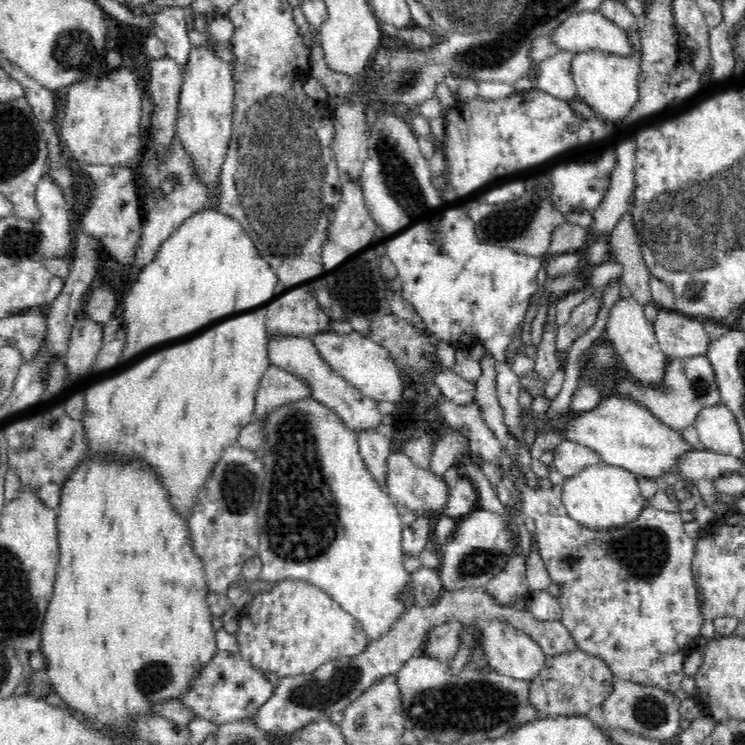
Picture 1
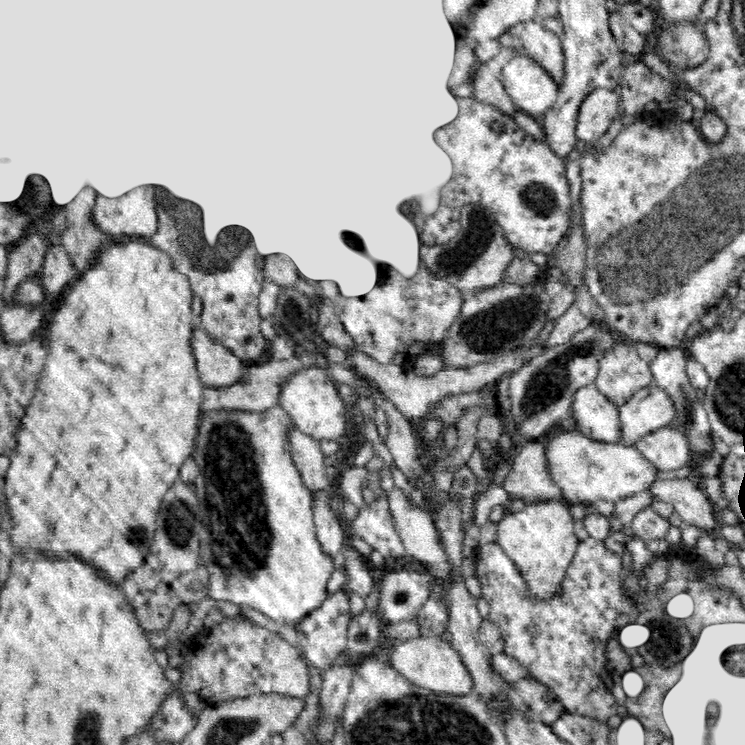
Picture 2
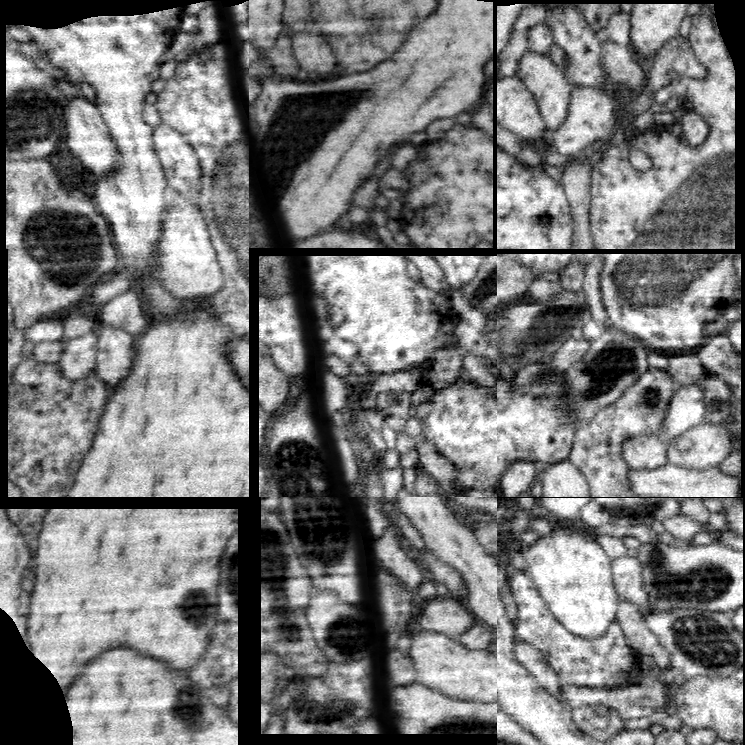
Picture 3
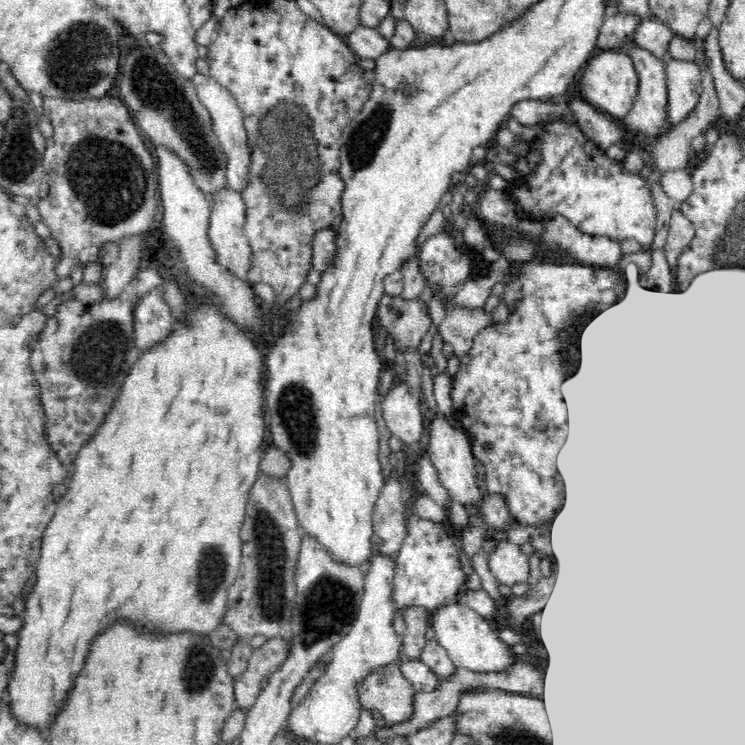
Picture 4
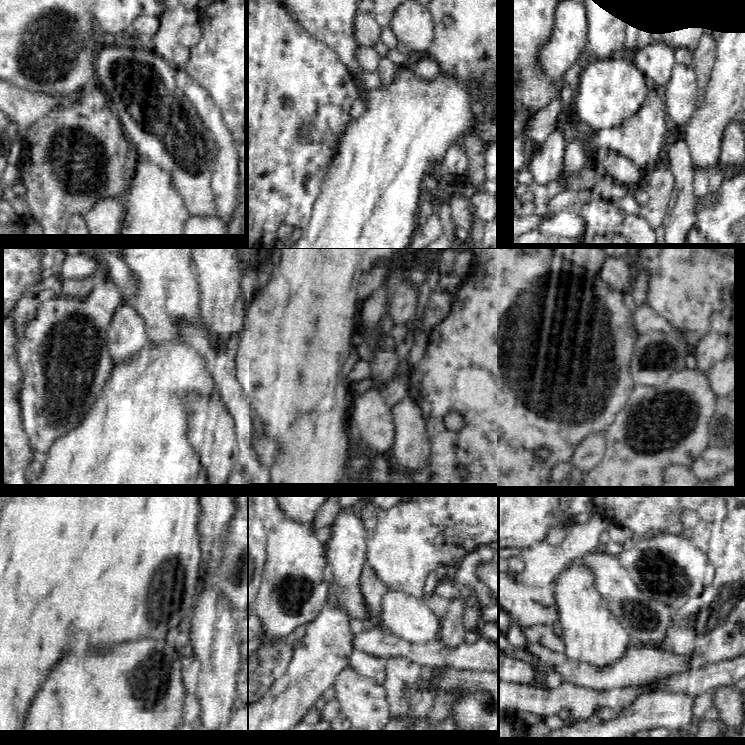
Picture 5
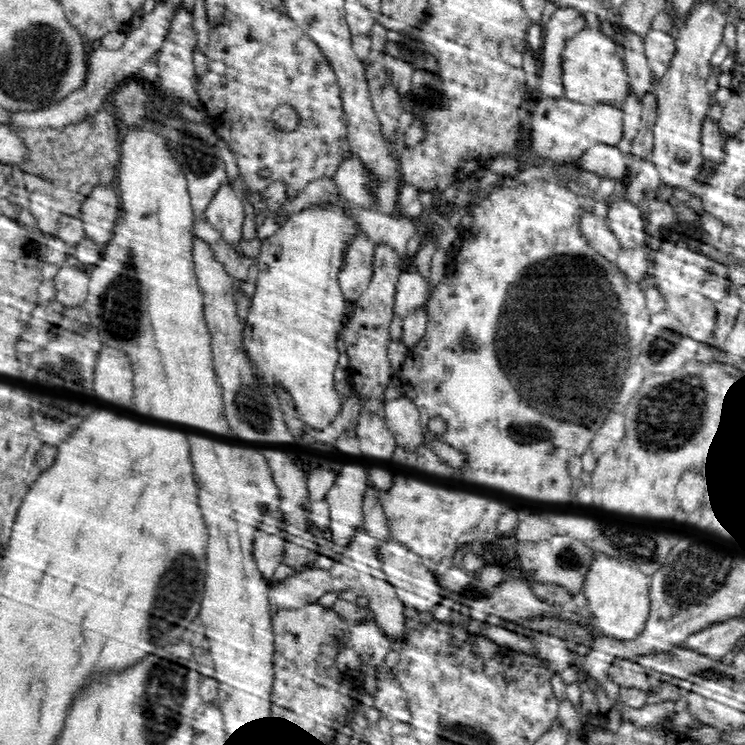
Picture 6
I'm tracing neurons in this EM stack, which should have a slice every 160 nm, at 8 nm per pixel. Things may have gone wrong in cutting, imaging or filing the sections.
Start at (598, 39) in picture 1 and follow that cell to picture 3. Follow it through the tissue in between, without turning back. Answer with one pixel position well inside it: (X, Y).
(551, 86)

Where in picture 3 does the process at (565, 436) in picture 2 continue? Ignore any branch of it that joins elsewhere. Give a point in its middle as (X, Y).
(673, 485)

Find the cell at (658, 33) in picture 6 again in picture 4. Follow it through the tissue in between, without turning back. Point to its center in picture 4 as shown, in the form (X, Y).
(683, 78)

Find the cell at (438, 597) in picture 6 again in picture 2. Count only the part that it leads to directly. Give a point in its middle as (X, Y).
(432, 663)

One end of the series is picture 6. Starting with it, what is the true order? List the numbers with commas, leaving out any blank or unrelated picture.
6, 5, 4, 3, 2, 1

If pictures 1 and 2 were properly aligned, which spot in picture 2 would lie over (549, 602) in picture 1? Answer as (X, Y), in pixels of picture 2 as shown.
(491, 627)

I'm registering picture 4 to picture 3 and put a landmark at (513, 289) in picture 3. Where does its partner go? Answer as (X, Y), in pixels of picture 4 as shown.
(588, 264)

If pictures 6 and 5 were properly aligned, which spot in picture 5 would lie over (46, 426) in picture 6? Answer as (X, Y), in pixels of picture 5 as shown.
(37, 442)

